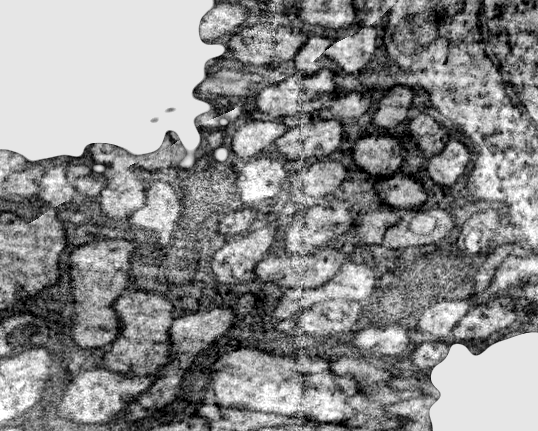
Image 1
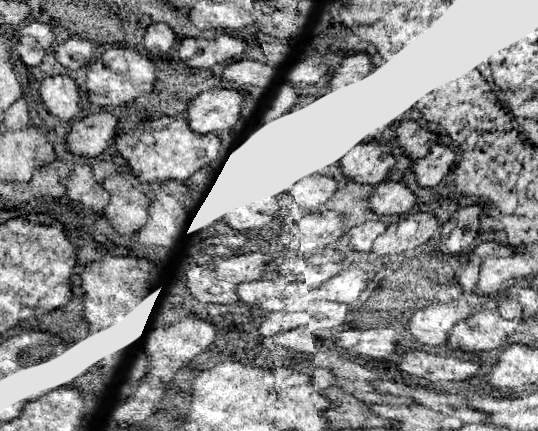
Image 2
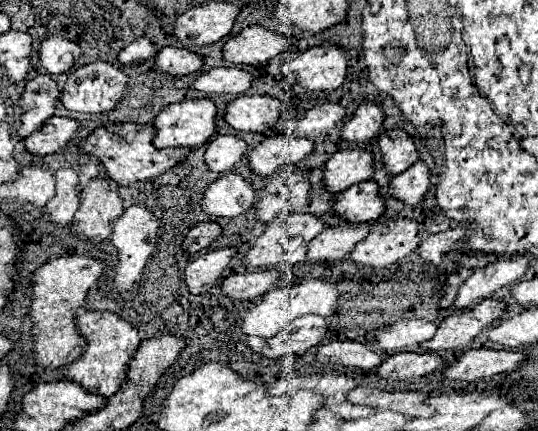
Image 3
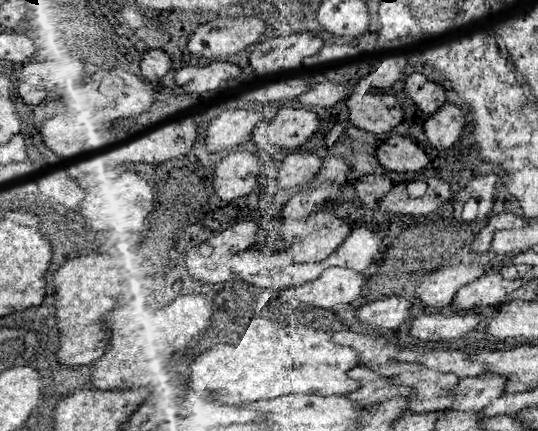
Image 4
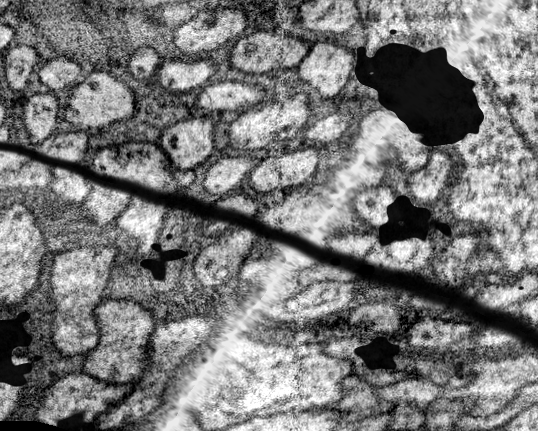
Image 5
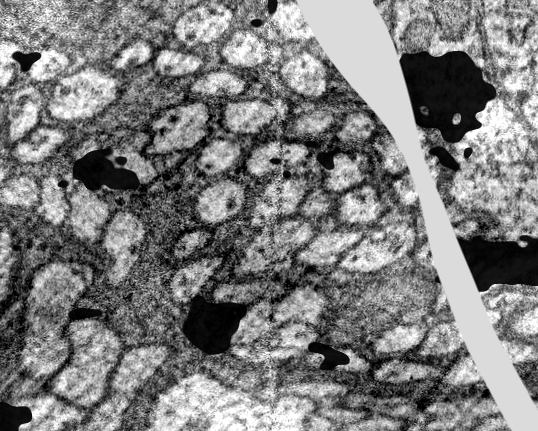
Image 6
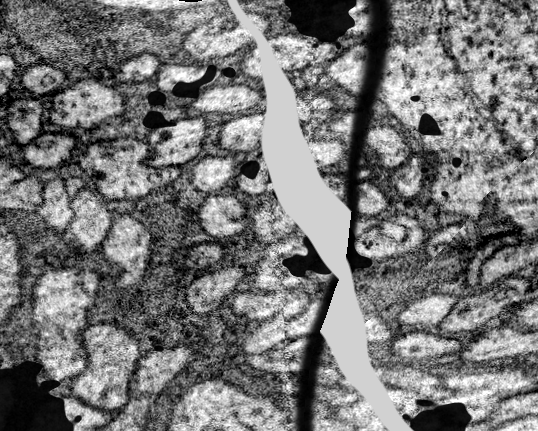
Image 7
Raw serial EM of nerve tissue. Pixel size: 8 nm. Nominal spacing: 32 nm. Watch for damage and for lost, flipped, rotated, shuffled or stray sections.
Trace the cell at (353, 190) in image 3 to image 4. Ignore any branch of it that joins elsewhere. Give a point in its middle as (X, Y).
(399, 154)

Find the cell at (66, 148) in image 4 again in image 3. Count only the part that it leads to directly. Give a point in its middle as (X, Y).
(39, 101)

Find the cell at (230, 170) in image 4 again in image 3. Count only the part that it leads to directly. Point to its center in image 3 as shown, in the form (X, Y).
(231, 195)

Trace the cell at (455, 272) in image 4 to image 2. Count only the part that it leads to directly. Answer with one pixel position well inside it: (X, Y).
(427, 328)

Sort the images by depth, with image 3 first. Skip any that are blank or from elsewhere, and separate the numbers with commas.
3, 6, 7, 5, 1, 2, 4

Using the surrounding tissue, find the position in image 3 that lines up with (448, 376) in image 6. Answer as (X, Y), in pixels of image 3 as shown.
(461, 369)

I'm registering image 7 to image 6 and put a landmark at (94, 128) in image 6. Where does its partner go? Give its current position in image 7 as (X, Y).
(92, 138)

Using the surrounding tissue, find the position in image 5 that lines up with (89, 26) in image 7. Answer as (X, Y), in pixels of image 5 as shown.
(100, 16)

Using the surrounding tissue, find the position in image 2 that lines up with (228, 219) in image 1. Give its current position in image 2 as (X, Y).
(204, 242)

